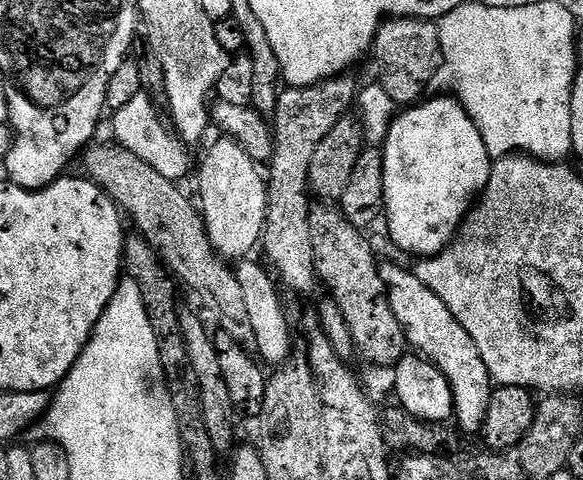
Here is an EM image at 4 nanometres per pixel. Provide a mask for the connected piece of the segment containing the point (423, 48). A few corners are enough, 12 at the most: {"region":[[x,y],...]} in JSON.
{"region":[[386,19],[374,56],[398,105],[425,98],[440,71],[431,19]]}

